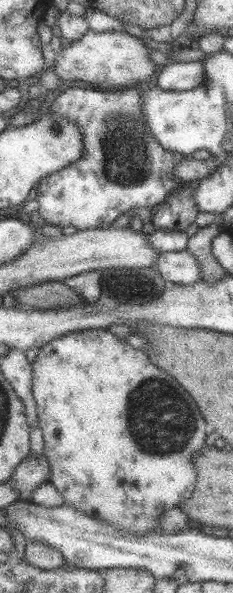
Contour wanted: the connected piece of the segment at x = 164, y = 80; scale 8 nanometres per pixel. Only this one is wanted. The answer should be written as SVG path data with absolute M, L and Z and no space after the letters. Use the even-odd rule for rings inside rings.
M200 60L178 63L172 61L161 69L155 87L166 91L186 91L204 81L205 74Z

